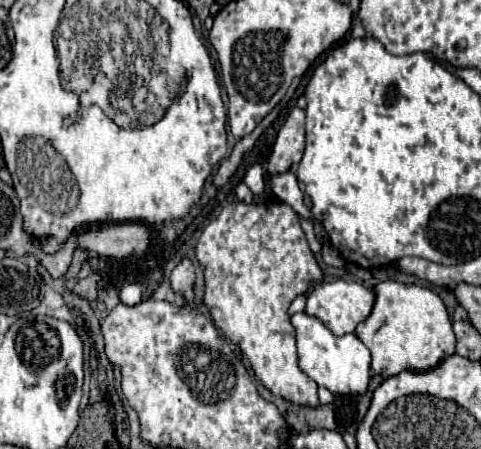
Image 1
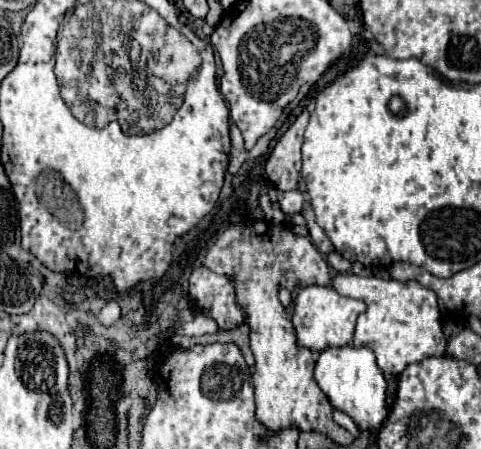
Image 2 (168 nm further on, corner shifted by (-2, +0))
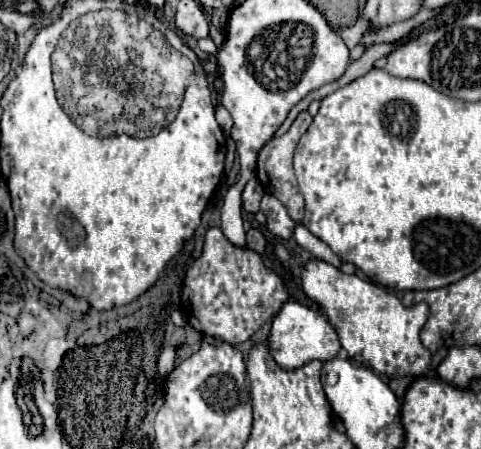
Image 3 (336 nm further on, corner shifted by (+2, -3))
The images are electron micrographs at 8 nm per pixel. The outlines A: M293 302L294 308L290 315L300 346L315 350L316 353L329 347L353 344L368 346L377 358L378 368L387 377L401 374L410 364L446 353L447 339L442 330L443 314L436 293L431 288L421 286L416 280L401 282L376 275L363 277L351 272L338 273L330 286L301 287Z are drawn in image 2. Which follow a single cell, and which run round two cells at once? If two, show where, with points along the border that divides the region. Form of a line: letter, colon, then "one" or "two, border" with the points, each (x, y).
A: two, border (330, 285), (343, 295), (361, 299), (366, 304), (356, 319), (352, 336), (354, 343)

